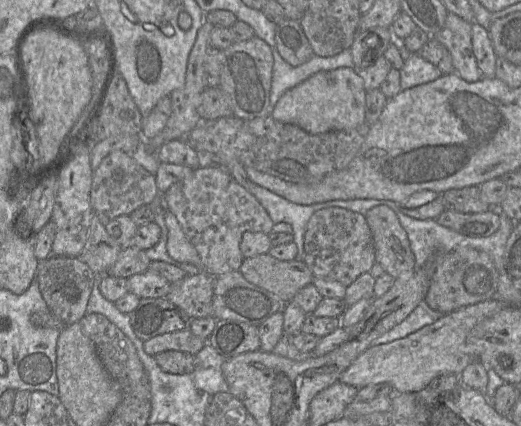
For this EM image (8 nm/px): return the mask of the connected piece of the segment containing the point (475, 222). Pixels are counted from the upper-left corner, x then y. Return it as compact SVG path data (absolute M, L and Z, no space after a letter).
M490 208L480 213L461 213L445 209L436 219L439 224L469 237L487 237L500 226L500 216Z

